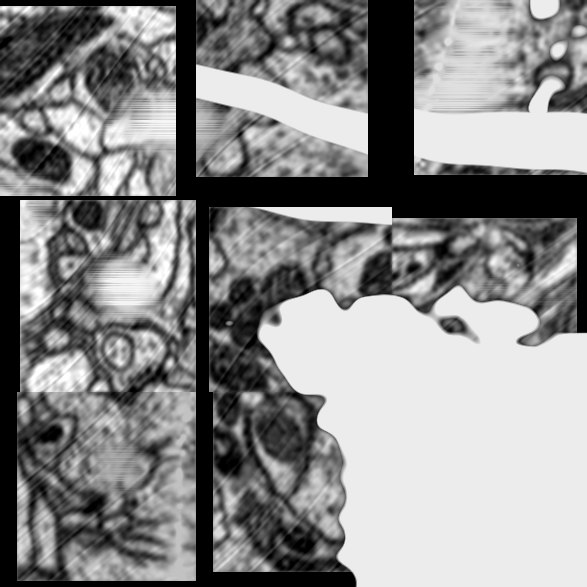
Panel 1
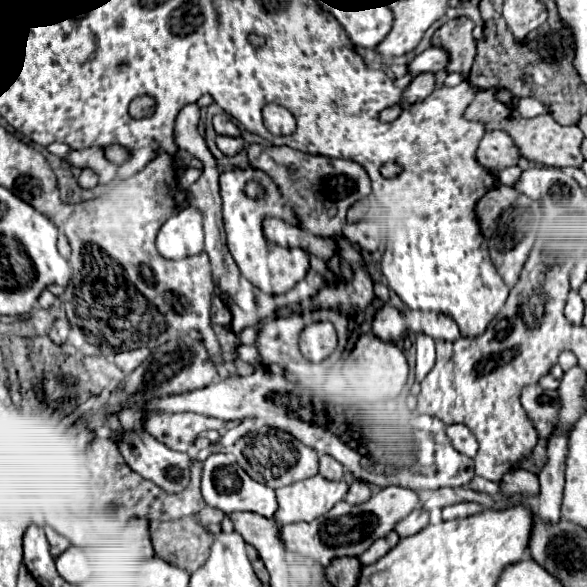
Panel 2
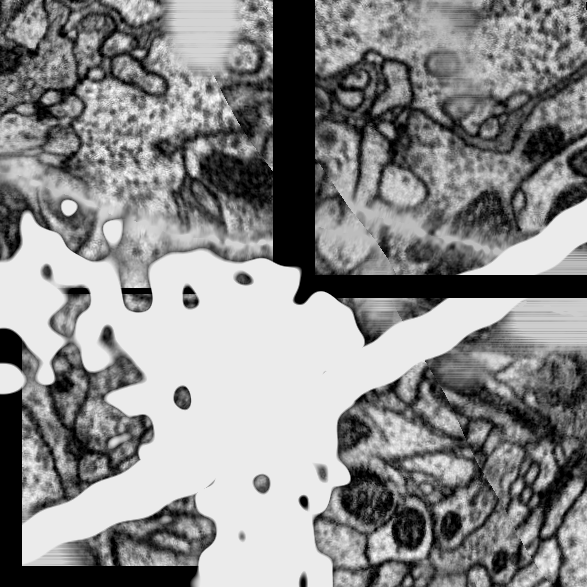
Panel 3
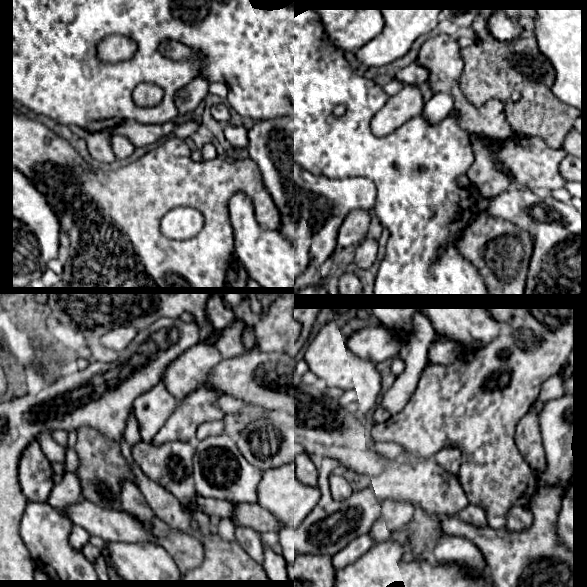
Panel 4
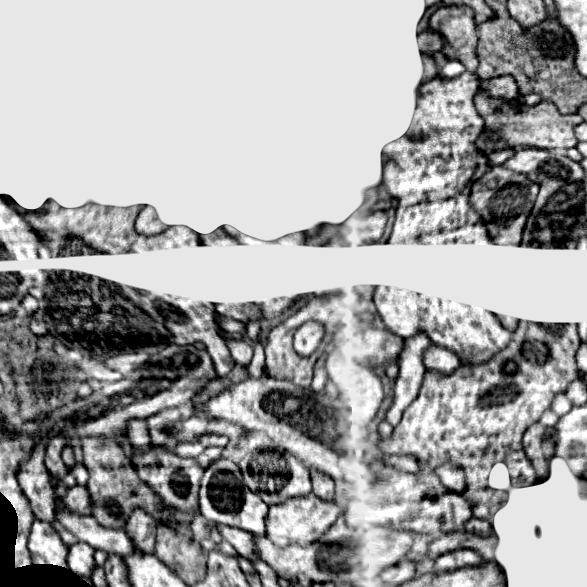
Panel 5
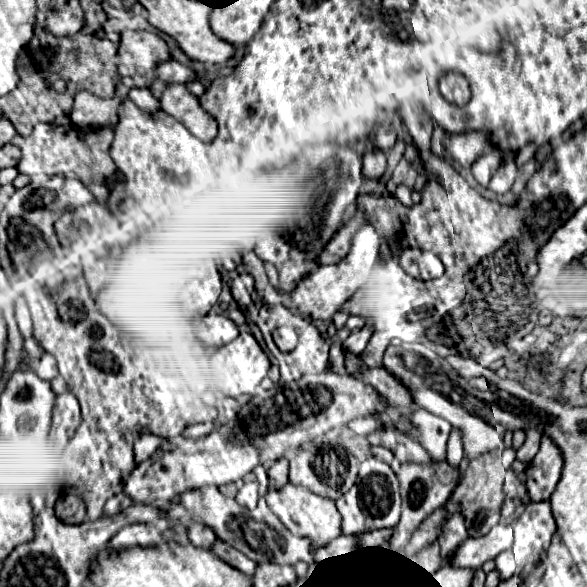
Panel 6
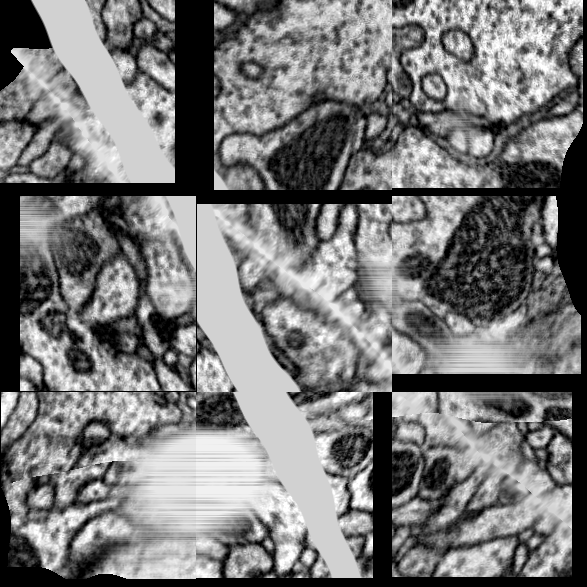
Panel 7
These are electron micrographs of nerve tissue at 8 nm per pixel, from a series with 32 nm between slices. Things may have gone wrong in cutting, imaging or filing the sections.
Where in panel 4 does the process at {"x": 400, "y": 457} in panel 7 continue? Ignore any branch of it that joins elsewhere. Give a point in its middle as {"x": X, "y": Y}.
{"x": 220, "y": 472}

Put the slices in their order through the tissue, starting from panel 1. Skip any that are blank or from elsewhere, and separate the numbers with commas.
1, 2, 3, 5, 6, 4, 7

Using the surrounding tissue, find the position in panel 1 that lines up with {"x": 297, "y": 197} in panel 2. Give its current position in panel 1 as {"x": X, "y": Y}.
{"x": 122, "y": 222}

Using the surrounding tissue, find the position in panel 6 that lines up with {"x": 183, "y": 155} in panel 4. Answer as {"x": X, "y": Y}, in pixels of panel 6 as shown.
{"x": 426, "y": 198}

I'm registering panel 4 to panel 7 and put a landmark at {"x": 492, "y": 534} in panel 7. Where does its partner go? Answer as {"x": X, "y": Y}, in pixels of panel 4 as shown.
{"x": 125, "y": 537}

